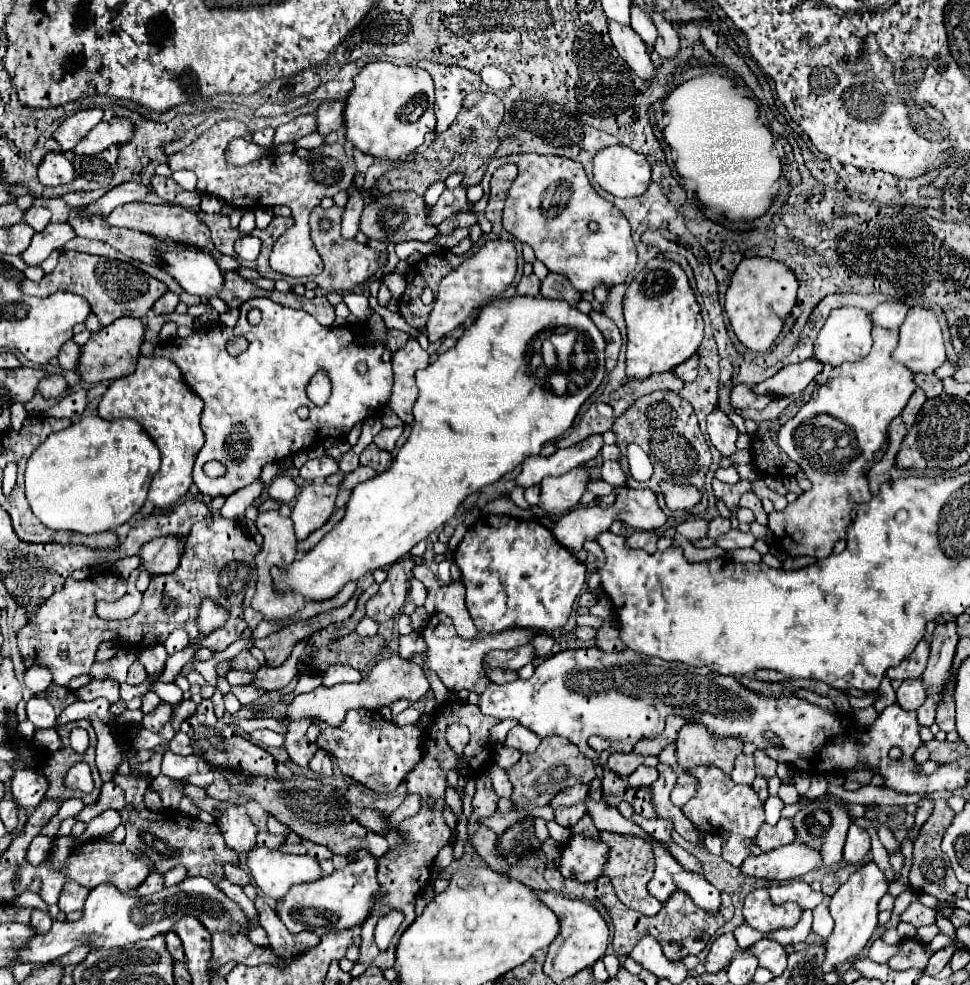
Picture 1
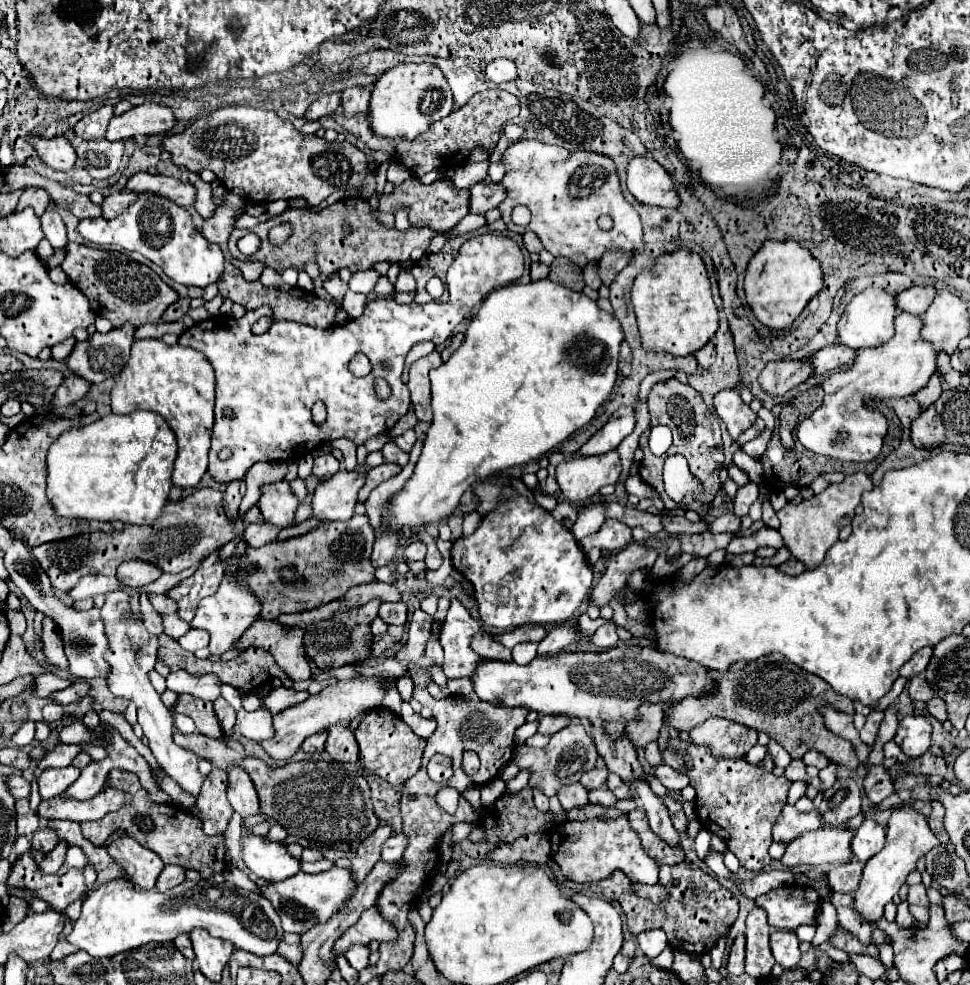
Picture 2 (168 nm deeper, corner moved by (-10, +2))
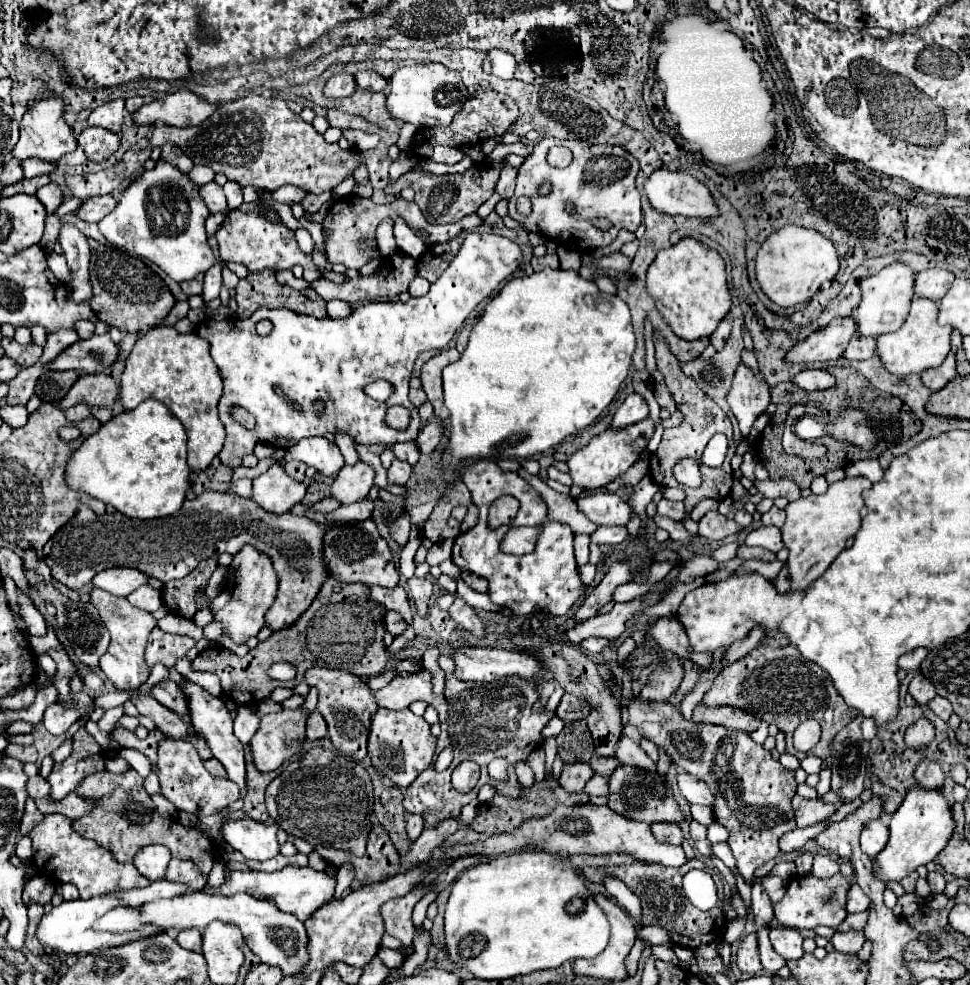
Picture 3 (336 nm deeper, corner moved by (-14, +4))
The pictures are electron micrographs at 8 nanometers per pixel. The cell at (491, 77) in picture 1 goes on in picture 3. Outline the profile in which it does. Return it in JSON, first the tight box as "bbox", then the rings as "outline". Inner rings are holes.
{"bbox":[484,51,516,79],"outline":[[[490,51],[484,59],[484,71],[500,79],[514,79],[516,59],[506,51]]]}

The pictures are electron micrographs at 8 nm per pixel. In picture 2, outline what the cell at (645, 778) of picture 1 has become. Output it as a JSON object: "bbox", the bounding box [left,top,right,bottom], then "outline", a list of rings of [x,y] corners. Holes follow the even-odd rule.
{"bbox":[656,763,688,791],"outline":[[[662,763],[662,765],[656,767],[656,777],[662,781],[662,785],[664,785],[666,789],[682,791],[684,787],[688,787],[688,779],[686,779],[686,775],[674,771],[674,769],[668,767],[666,763]]]}

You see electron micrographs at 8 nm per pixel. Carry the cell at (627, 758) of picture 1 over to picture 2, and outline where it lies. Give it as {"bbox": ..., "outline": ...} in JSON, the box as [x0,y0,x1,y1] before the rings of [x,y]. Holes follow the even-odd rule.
{"bbox":[626,703,666,747],"outline":[[[642,703],[642,711],[638,711],[642,719],[626,727],[626,733],[634,745],[646,747],[650,741],[658,739],[660,727],[664,723],[664,707],[666,707],[664,703]]]}

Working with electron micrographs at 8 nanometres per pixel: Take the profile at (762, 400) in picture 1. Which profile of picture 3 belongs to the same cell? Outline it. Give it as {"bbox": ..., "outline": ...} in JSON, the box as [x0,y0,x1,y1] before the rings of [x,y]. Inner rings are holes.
{"bbox":[786,319,854,365],"outline":[[[834,319],[828,327],[812,333],[804,341],[796,343],[786,353],[786,363],[796,365],[808,365],[818,361],[832,361],[842,355],[842,349],[846,349],[850,337],[854,335],[854,319]]]}

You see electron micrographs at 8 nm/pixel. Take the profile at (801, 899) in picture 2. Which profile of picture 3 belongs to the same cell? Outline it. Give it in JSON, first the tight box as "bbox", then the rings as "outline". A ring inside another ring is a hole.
{"bbox":[774,873,850,929],"outline":[[[836,873],[830,879],[816,879],[814,875],[796,877],[788,883],[786,895],[782,901],[774,905],[774,917],[780,925],[792,929],[814,929],[814,927],[832,927],[836,929],[846,917],[846,893],[850,889],[850,881]]]}

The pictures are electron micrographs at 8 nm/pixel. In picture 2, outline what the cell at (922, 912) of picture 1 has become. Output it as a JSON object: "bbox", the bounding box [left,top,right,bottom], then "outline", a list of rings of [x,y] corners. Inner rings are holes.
{"bbox":[908,883,928,907],"outline":[[[920,883],[920,885],[910,885],[908,887],[908,903],[918,903],[918,905],[924,905],[928,907],[928,897],[926,897],[926,887]]]}

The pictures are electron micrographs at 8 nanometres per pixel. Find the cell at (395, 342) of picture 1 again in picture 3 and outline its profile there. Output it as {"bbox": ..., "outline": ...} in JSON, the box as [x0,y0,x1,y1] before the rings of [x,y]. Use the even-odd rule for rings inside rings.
{"bbox":[194,233,522,469],"outline":[[[470,233],[466,235],[458,255],[454,261],[448,265],[448,269],[442,273],[442,277],[432,283],[428,295],[424,297],[410,297],[406,303],[402,301],[370,301],[354,307],[352,317],[344,321],[318,321],[316,317],[310,315],[298,315],[290,313],[288,309],[260,309],[248,319],[238,319],[230,317],[224,321],[214,321],[206,319],[200,325],[196,325],[194,333],[198,333],[202,339],[210,343],[210,355],[214,363],[220,369],[220,375],[224,379],[224,393],[218,403],[218,413],[220,421],[224,423],[226,429],[226,443],[220,451],[220,461],[236,469],[242,465],[244,455],[250,455],[256,447],[256,443],[270,443],[276,449],[290,449],[298,441],[306,437],[324,437],[326,433],[348,433],[356,443],[382,443],[382,445],[394,445],[400,441],[414,441],[418,435],[418,429],[422,427],[418,419],[418,409],[410,403],[408,399],[408,381],[412,375],[412,365],[416,357],[422,351],[428,349],[444,349],[450,345],[456,329],[462,327],[464,319],[470,315],[470,311],[486,299],[504,279],[508,279],[522,263],[522,251],[520,247],[502,235],[494,233]],[[260,319],[272,321],[272,331],[266,337],[260,337],[254,329],[254,325]],[[376,379],[386,379],[394,385],[394,393],[386,403],[378,403],[372,397],[364,393],[364,387]],[[274,387],[280,387],[286,397],[280,397]],[[286,399],[292,399],[300,405],[302,411],[296,411],[286,405]],[[312,401],[324,401],[326,403],[326,413],[324,417],[316,417],[312,409]],[[234,405],[240,405],[248,409],[254,419],[256,427],[252,431],[240,427],[236,421],[230,419],[230,409]],[[392,405],[402,405],[410,411],[410,425],[408,429],[394,429],[386,423],[386,409]]]}

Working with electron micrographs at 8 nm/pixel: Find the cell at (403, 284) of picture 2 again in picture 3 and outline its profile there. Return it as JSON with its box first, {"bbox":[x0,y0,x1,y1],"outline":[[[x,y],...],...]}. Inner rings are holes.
{"bbox":[310,251,416,303],"outline":[[[402,251],[390,255],[384,259],[380,271],[372,277],[360,277],[360,279],[350,279],[342,285],[336,285],[328,279],[316,279],[310,283],[310,287],[320,295],[324,297],[326,301],[332,301],[332,299],[342,299],[342,301],[348,301],[348,303],[366,303],[366,301],[386,301],[382,297],[398,297],[402,291],[408,289],[408,283],[414,279],[416,275],[416,265],[414,265],[414,259],[410,255],[404,255]]]}

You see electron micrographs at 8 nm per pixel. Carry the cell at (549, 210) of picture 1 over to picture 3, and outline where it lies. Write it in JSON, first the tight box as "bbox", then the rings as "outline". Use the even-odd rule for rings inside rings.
{"bbox":[508,137,642,251],"outline":[[[546,137],[536,143],[530,155],[518,169],[516,177],[516,191],[508,201],[508,215],[516,219],[526,231],[534,231],[544,235],[550,241],[562,243],[570,249],[586,249],[594,251],[598,247],[610,245],[620,229],[636,231],[642,223],[642,207],[640,207],[640,193],[634,185],[638,173],[638,161],[626,153],[618,145],[586,145],[578,141],[562,141],[554,137]],[[554,145],[564,145],[572,151],[574,161],[566,169],[554,169],[546,161],[546,153]],[[550,183],[550,193],[540,195],[540,185]],[[520,195],[530,197],[532,201],[532,215],[522,217],[516,211],[516,199]],[[572,203],[574,211],[566,211],[566,205]],[[594,219],[608,219],[612,227],[602,231],[594,227]]]}

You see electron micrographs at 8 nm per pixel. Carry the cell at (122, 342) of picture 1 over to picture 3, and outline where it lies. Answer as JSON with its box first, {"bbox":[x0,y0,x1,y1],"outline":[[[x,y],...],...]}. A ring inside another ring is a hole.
{"bbox":[48,333,120,373],"outline":[[[108,333],[94,335],[86,341],[76,341],[68,349],[64,349],[48,369],[66,371],[76,369],[80,373],[102,373],[108,371],[118,361],[120,345],[110,339]]]}

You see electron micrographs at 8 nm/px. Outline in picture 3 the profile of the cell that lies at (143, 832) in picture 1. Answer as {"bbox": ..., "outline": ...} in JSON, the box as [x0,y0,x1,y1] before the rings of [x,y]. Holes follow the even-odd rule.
{"bbox":[72,769,216,875],"outline":[[[128,769],[124,773],[110,773],[110,771],[98,771],[80,781],[76,787],[76,793],[82,797],[94,797],[100,799],[102,805],[94,809],[94,813],[88,813],[86,817],[80,817],[72,823],[72,827],[86,839],[94,839],[106,849],[112,849],[114,857],[120,863],[132,861],[134,853],[144,845],[164,845],[170,847],[172,857],[176,859],[188,859],[198,865],[198,869],[208,875],[214,861],[216,861],[216,845],[212,839],[202,835],[196,827],[186,829],[180,825],[174,817],[162,817],[154,805],[154,801],[146,795],[142,787],[144,779],[134,771]]]}

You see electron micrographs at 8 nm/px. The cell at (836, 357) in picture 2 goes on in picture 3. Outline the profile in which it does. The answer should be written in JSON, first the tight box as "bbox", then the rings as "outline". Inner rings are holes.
{"bbox":[844,335,876,359],"outline":[[[854,335],[844,351],[844,359],[870,359],[876,353],[876,341],[870,337]]]}

